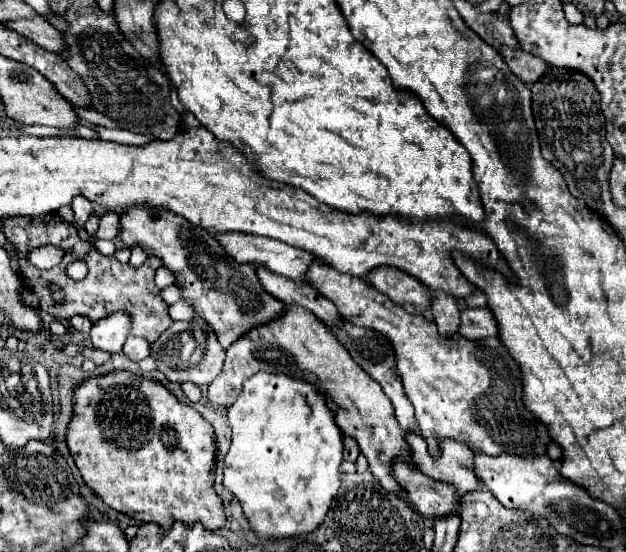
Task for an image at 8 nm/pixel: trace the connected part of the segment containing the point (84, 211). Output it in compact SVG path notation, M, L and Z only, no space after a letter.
M75 197L73 203L71 203L71 207L73 207L73 211L75 211L75 225L77 225L77 227L83 227L85 221L95 213L93 203L87 201L87 199L83 199L83 197Z

